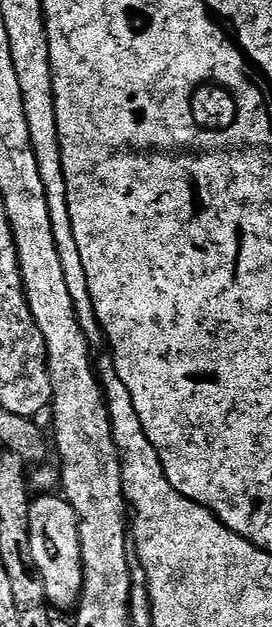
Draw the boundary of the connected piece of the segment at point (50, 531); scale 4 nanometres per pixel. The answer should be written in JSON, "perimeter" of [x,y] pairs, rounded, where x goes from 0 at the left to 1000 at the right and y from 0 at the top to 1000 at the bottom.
{"perimeter":[[[143,789],[118,804],[110,850],[118,890],[132,890],[132,903],[162,922],[173,959],[202,971],[268,971],[301,951],[301,872],[287,856],[287,823],[224,789]]]}

